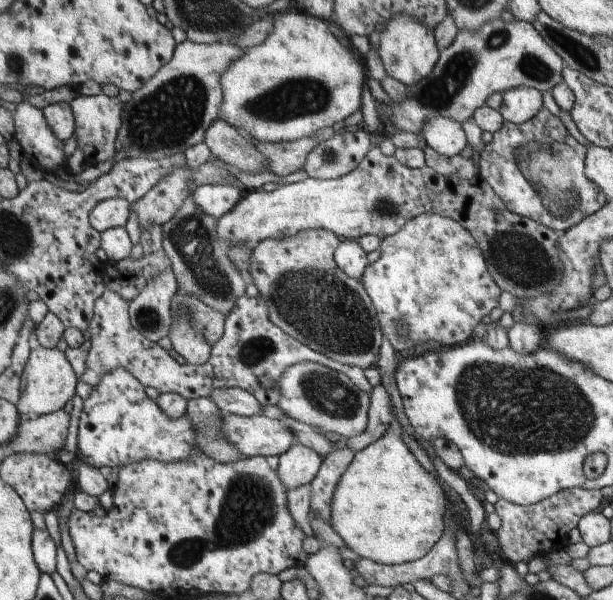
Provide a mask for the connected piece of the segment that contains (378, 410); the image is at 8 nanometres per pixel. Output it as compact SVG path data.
M383 384L372 387L370 398L366 430L343 443L354 453L381 439L392 421L392 401Z

